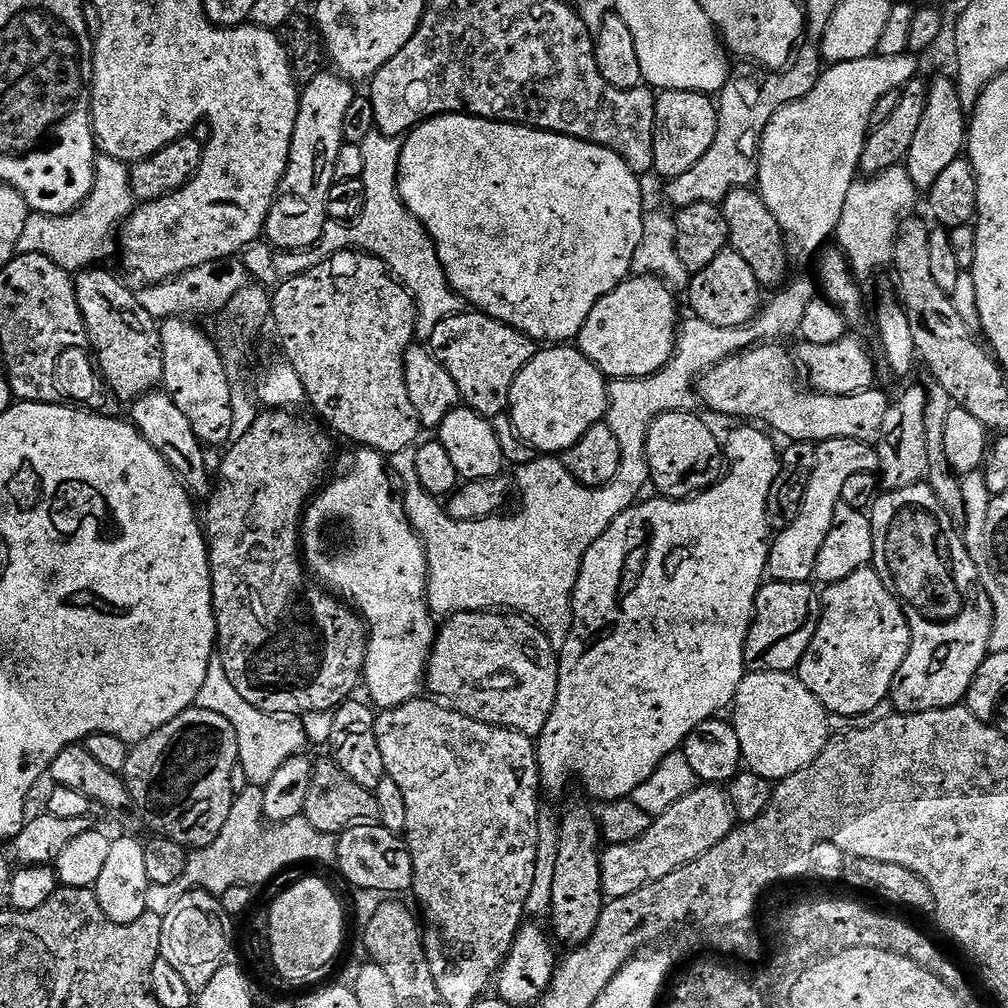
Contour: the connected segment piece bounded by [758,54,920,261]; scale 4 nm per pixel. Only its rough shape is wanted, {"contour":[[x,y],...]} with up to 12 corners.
{"contour":[[919,59],[825,67],[760,140],[793,261],[835,237],[874,106]]}

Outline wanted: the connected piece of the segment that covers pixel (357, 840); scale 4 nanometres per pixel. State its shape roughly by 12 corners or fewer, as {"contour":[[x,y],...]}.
{"contour":[[383,824],[340,833],[335,863],[364,892],[408,892],[414,862]]}

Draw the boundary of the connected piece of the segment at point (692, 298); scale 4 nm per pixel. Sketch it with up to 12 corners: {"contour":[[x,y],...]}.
{"contour":[[718,254],[686,289],[691,315],[740,328],[762,307],[742,254]]}

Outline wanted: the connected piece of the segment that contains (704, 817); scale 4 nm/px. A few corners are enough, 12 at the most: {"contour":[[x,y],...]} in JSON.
{"contour":[[697,786],[642,838],[603,849],[608,900],[626,898],[732,833],[725,789]]}

